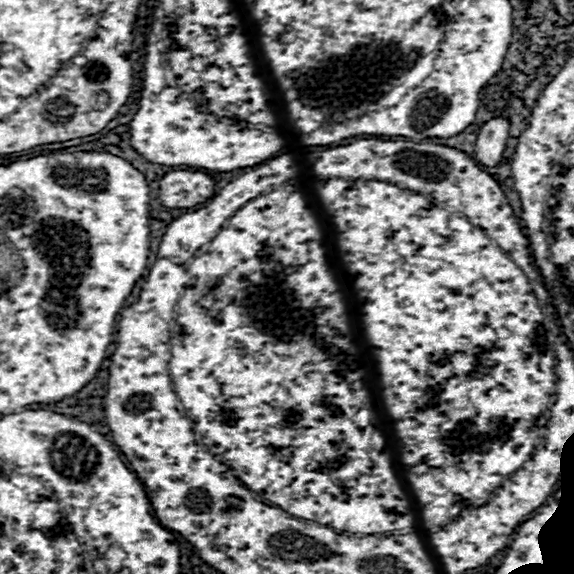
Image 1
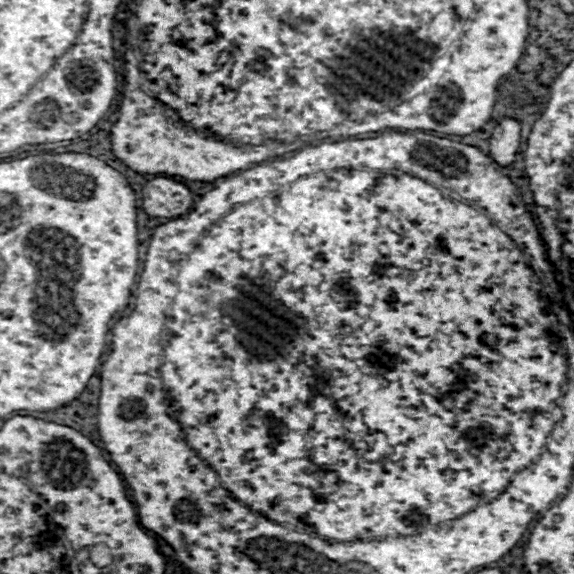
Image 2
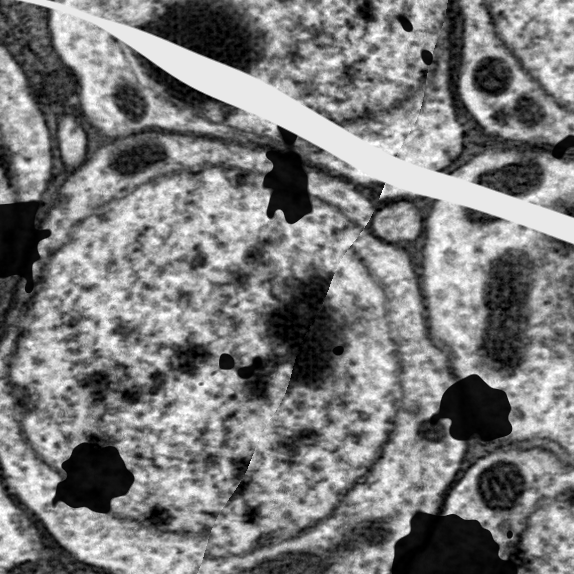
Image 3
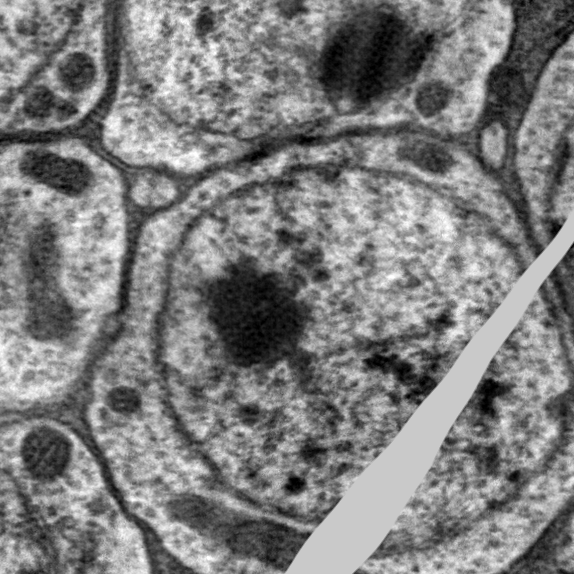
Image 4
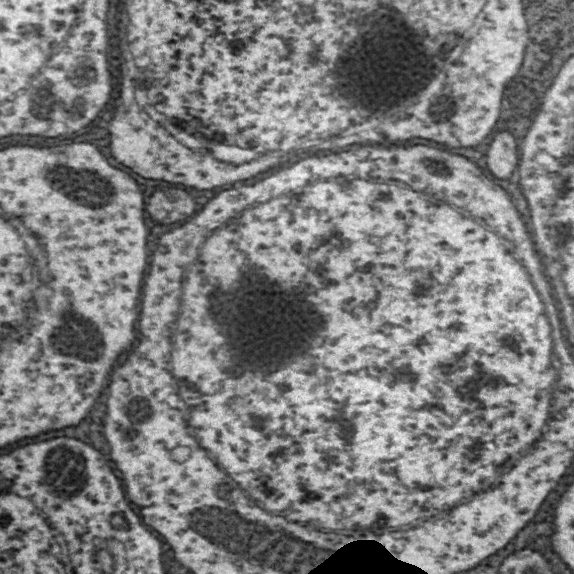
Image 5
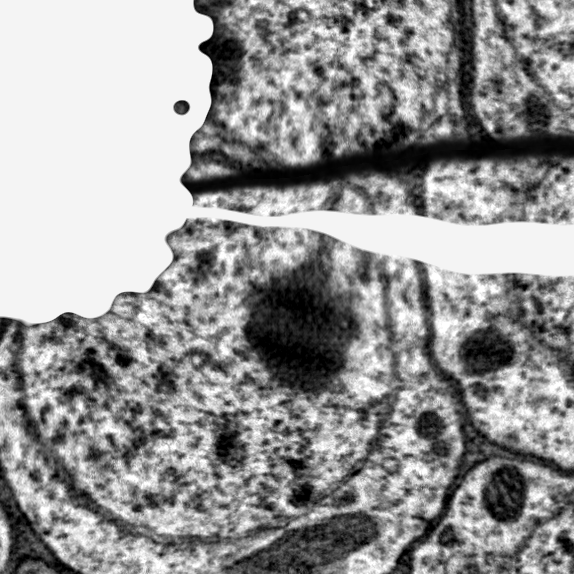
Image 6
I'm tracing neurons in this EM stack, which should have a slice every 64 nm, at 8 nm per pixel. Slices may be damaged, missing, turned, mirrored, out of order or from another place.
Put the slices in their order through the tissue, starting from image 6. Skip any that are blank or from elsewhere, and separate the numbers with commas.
6, 5, 4, 3, 2, 1

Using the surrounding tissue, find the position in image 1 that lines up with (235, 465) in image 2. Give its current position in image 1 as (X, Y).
(252, 458)

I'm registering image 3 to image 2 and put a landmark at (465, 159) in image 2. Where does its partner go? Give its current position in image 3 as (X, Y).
(110, 155)

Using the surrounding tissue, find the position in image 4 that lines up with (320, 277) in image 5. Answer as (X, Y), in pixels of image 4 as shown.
(310, 269)

